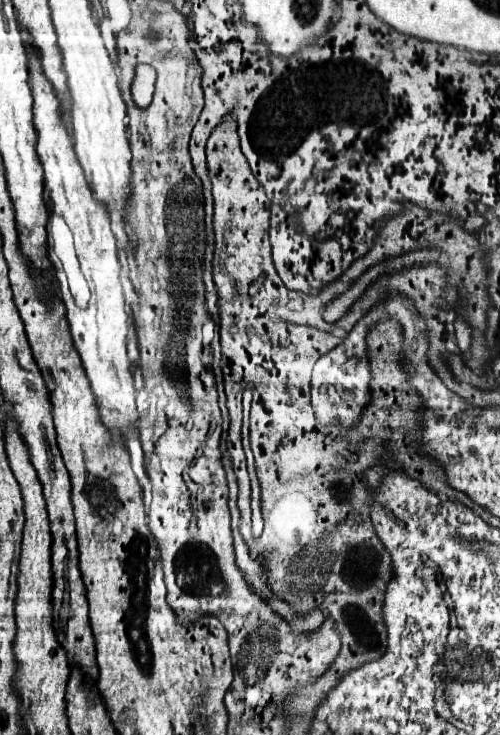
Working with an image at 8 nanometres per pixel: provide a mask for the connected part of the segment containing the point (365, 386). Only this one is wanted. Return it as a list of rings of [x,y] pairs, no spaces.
[[[365,315],[353,329],[351,333],[343,339],[345,343],[339,345],[339,349],[329,351],[323,355],[313,369],[313,379],[311,379],[311,403],[317,415],[319,423],[331,423],[337,421],[343,425],[351,425],[361,409],[369,403],[369,369],[367,369],[367,353],[365,353],[365,333],[367,329],[377,323],[373,321],[373,315]]]

